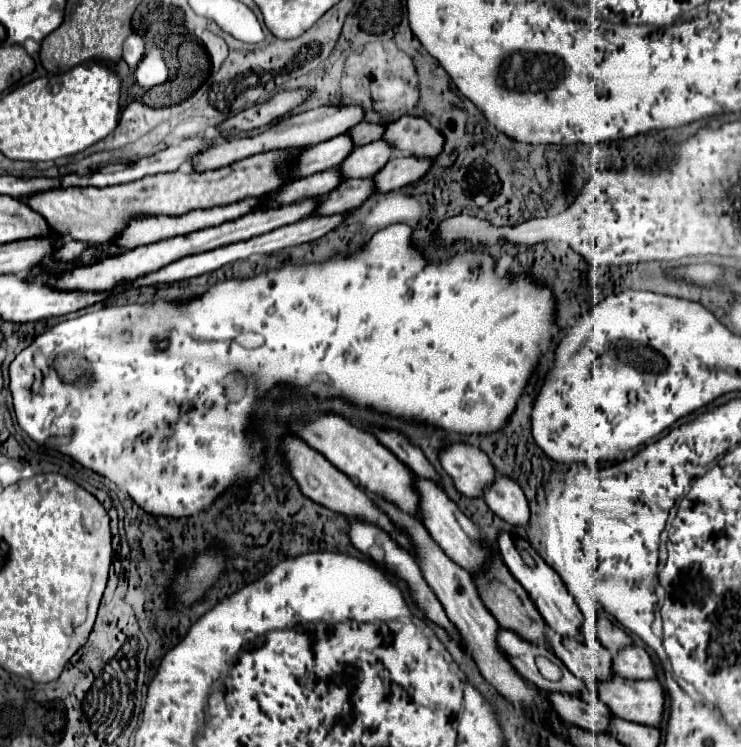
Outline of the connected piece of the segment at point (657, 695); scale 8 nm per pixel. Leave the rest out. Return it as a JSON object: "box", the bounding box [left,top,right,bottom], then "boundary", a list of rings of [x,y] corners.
{"box":[599,680,665,728],"boundary":[[[609,680],[607,690],[599,698],[615,712],[615,716],[661,728],[665,714],[665,690],[657,680]]]}

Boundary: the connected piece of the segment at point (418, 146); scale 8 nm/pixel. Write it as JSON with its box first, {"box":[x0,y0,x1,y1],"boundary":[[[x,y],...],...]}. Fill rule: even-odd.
{"box":[383,116,445,158],"boundary":[[[401,116],[397,122],[387,126],[383,140],[395,142],[395,150],[411,152],[415,156],[435,158],[441,154],[445,138],[443,134],[429,124],[429,120],[419,116]]]}

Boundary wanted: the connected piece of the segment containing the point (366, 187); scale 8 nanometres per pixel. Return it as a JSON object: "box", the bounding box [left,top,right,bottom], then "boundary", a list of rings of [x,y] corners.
{"box":[317,178,375,214],"boundary":[[[351,178],[339,184],[335,192],[327,194],[327,200],[323,200],[323,208],[319,208],[317,214],[343,214],[347,210],[359,208],[369,196],[375,194],[375,178]]]}

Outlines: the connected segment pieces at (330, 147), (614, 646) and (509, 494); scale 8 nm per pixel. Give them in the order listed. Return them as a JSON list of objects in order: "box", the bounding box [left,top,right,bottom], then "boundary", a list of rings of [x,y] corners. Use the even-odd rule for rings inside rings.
[{"box":[299,134,355,178],"boundary":[[[341,134],[323,144],[315,144],[315,148],[305,148],[303,164],[299,164],[299,178],[323,172],[327,168],[337,168],[353,152],[353,148],[355,144],[351,134]]]},{"box":[599,618,631,654],"boundary":[[[601,618],[599,620],[599,638],[603,642],[603,646],[615,654],[627,646],[631,646],[631,638],[627,632],[623,632],[619,626],[615,626],[609,618]]]},{"box":[485,476,529,526],"boundary":[[[497,476],[495,484],[485,492],[487,506],[511,526],[529,524],[529,504],[523,490],[509,478]]]}]

